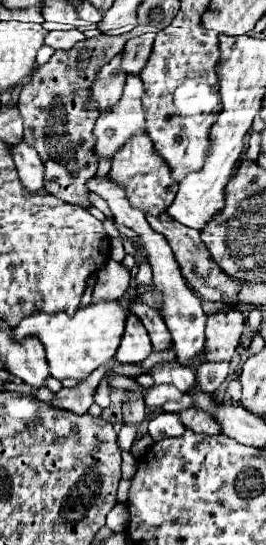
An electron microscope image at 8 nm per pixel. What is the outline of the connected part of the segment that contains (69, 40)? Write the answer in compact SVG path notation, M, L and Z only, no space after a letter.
M72 29L72 31L50 31L44 39L44 43L52 49L72 49L76 43L84 41L84 33L78 31L78 29Z

